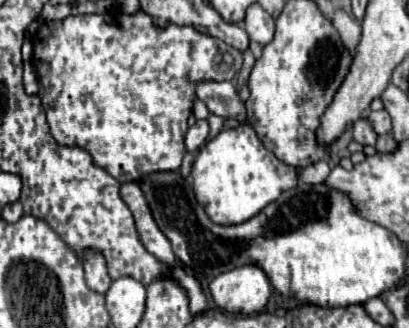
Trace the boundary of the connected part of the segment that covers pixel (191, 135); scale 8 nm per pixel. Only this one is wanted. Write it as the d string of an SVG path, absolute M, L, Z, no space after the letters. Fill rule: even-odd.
M196 120L194 126L190 126L184 134L184 144L186 144L186 150L188 152L194 152L198 150L208 138L208 122L206 120Z

